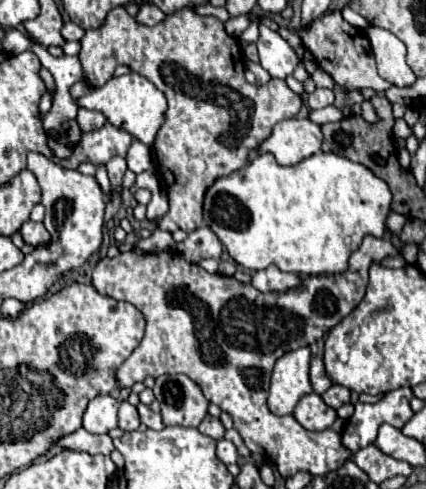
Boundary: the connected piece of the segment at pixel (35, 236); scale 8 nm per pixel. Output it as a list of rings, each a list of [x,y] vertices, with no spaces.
[[[26,221],[26,223],[22,225],[22,229],[20,229],[20,235],[24,237],[24,243],[26,243],[26,245],[32,245],[32,247],[36,247],[38,243],[50,241],[50,235],[48,235],[44,223]]]

